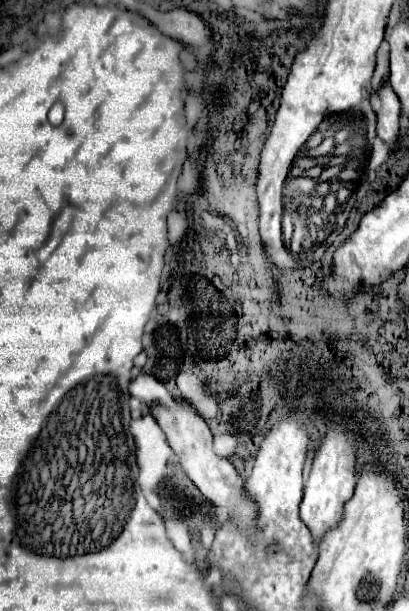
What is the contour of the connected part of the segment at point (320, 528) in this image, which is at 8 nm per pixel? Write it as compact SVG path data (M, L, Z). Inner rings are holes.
M330 430L314 456L314 464L304 488L304 500L300 506L300 518L308 526L316 546L320 544L320 538L324 538L326 530L332 530L340 524L344 504L352 498L356 486L354 466L356 466L356 446L352 434Z

